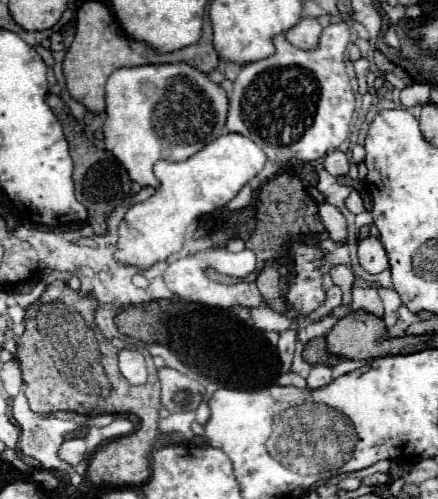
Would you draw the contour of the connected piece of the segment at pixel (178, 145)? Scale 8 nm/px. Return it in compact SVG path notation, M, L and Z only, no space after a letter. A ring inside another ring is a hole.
M183 62L119 68L107 80L105 100L105 148L125 166L133 182L153 188L159 186L153 174L155 162L187 160L219 138L225 132L229 108L225 90Z

